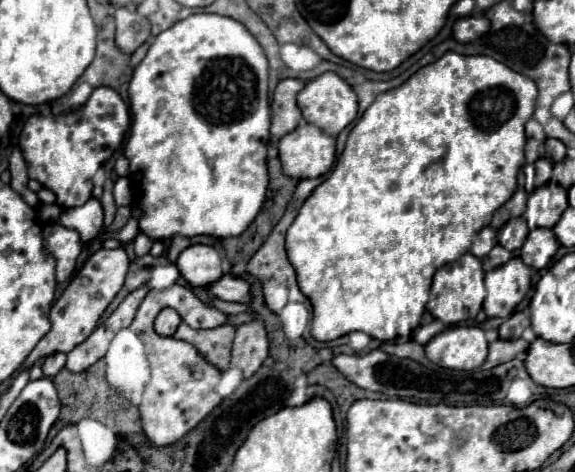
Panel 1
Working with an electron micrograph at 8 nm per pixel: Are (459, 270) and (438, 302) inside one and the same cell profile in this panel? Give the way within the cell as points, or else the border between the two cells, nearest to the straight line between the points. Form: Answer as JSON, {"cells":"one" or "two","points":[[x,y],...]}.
{"cells":"one","points":[[459,292]]}

